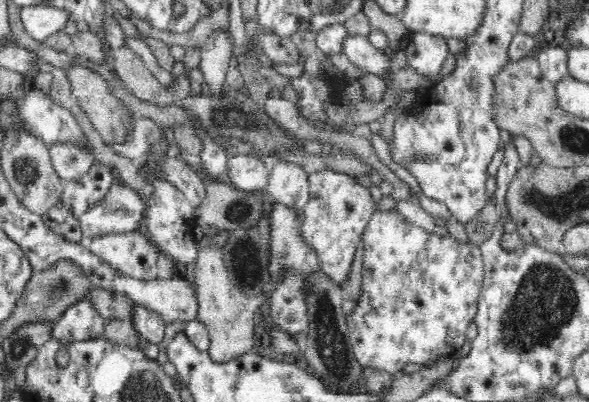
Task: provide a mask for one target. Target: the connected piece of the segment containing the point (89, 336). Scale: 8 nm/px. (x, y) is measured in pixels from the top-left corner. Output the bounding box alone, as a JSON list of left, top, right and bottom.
[50,296,105,367]

